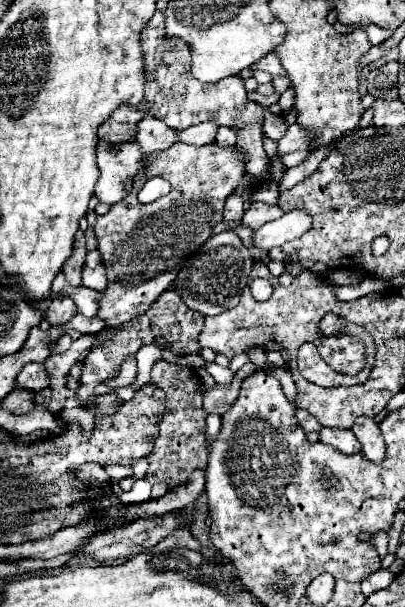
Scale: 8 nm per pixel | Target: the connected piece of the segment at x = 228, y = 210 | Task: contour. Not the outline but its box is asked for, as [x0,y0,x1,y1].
[224,193,244,223]

